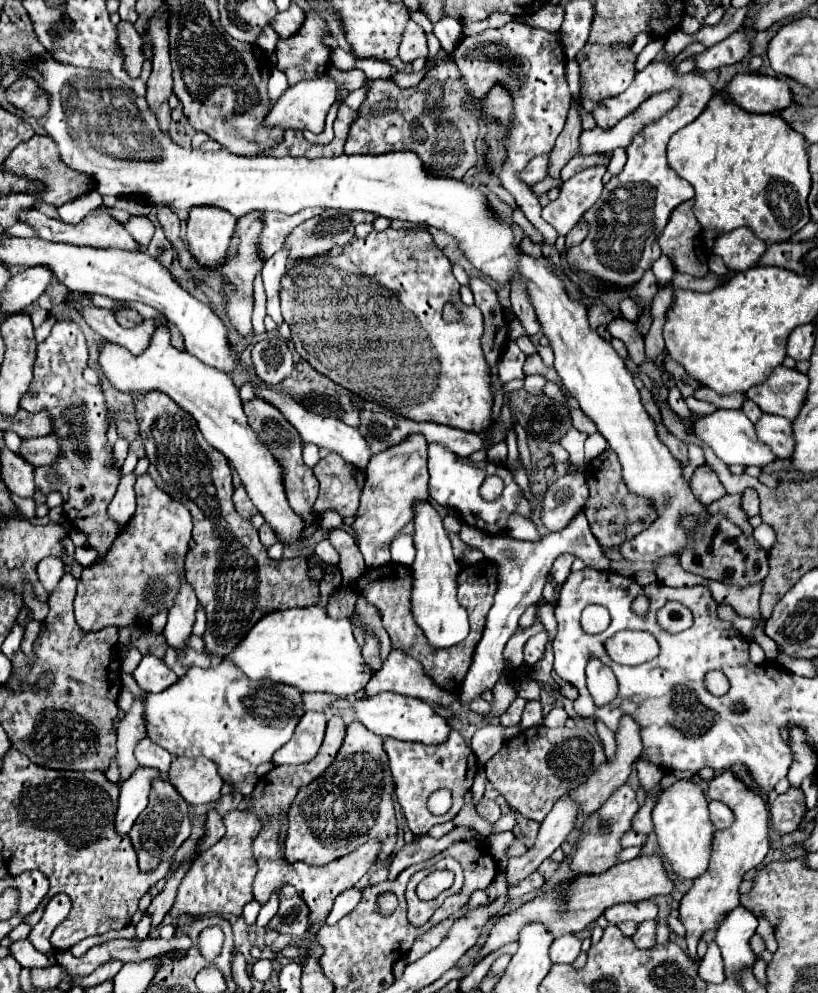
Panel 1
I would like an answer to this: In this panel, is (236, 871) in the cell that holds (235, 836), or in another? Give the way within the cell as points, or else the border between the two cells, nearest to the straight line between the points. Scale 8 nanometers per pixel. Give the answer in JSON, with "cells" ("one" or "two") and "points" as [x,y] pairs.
{"cells":"one","points":[[231,854]]}

